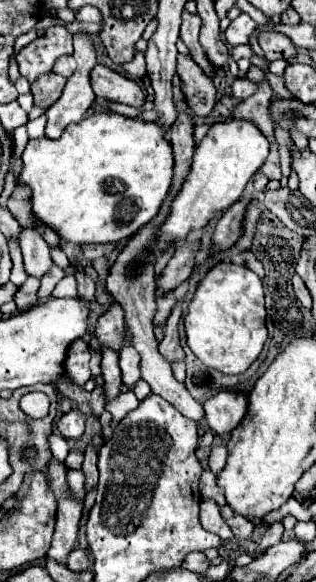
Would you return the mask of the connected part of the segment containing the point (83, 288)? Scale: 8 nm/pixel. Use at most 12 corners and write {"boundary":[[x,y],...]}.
{"boundary":[[76,273],[78,297],[84,301],[96,299],[96,285],[84,273]]}

